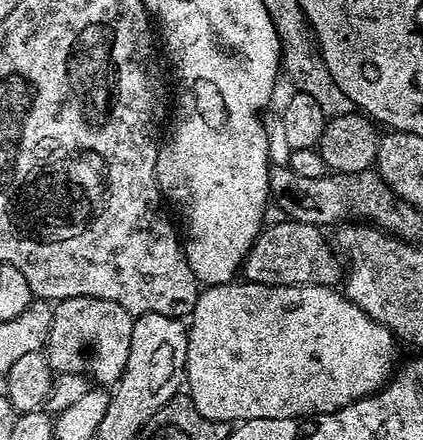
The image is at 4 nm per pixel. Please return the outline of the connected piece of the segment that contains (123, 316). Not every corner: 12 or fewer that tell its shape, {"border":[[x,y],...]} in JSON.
{"border":[[57,300],[51,372],[117,384],[135,316],[116,301]]}

